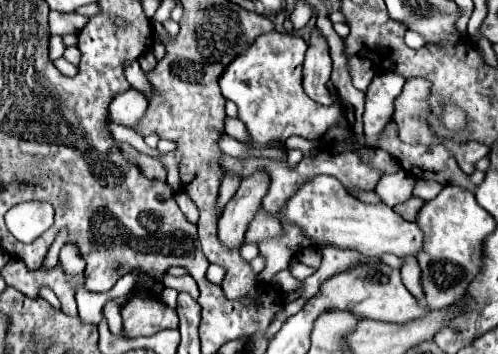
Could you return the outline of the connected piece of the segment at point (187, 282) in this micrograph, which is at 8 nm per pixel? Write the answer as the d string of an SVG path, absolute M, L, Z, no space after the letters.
M165 273L163 280L165 280L167 284L179 284L179 290L185 290L185 292L189 292L189 294L191 294L195 300L199 298L199 286L197 286L197 282L195 282L191 276L173 278L173 276L169 276L168 273Z

